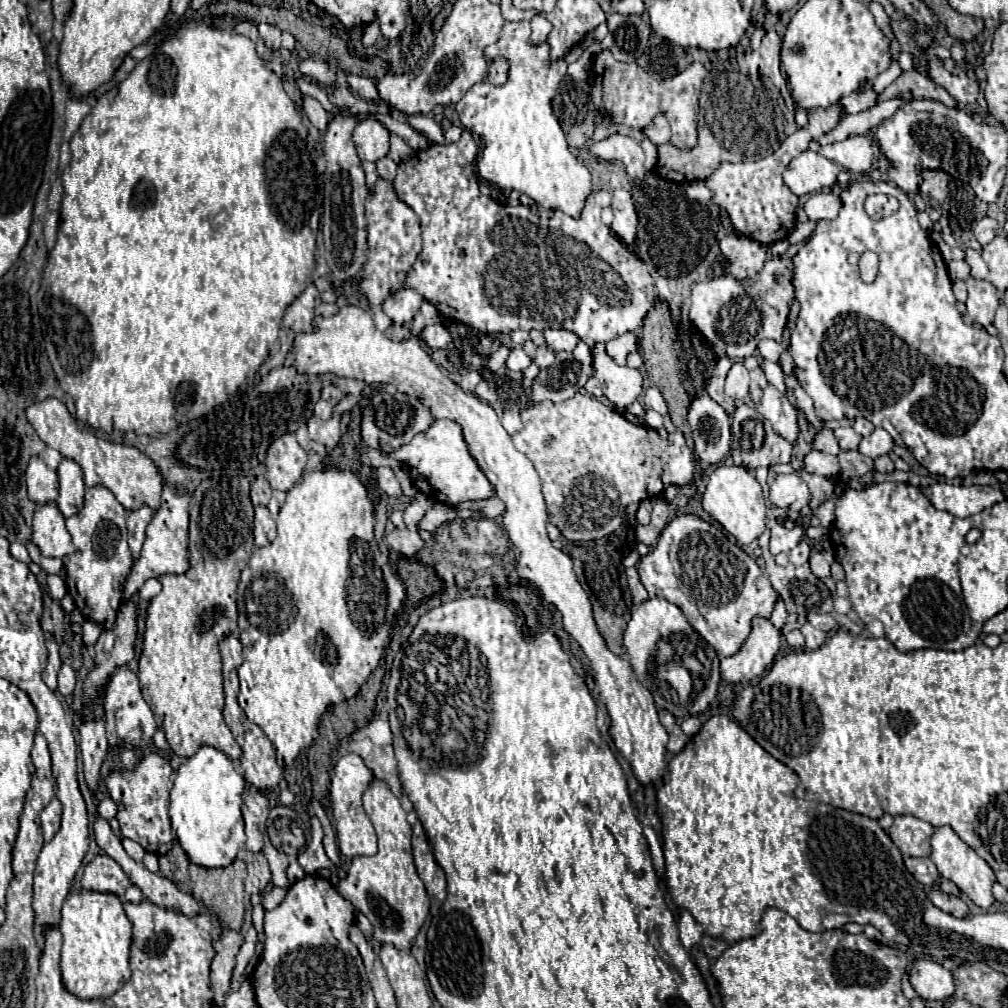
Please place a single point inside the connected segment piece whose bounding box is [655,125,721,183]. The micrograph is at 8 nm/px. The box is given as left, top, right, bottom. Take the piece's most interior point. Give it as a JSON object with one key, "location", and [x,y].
{"location":[696,165]}

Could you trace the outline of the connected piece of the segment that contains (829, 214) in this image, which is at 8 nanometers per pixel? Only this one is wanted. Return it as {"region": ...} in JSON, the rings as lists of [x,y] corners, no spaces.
{"region":[[[821,191],[811,195],[811,199],[805,205],[805,213],[811,221],[821,221],[821,219],[837,219],[841,209],[841,195],[833,191]]]}

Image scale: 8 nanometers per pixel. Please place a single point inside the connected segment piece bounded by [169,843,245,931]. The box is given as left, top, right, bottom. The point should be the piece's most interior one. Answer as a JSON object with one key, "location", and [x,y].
{"location":[221,889]}

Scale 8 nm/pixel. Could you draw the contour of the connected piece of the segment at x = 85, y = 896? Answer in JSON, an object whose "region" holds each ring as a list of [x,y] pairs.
{"region":[[[81,889],[79,893],[69,893],[63,909],[61,909],[61,923],[59,929],[63,933],[63,949],[61,949],[61,973],[67,991],[77,995],[79,999],[99,999],[113,995],[123,987],[129,979],[129,947],[131,947],[131,921],[125,915],[123,901],[113,893],[99,893]]]}

